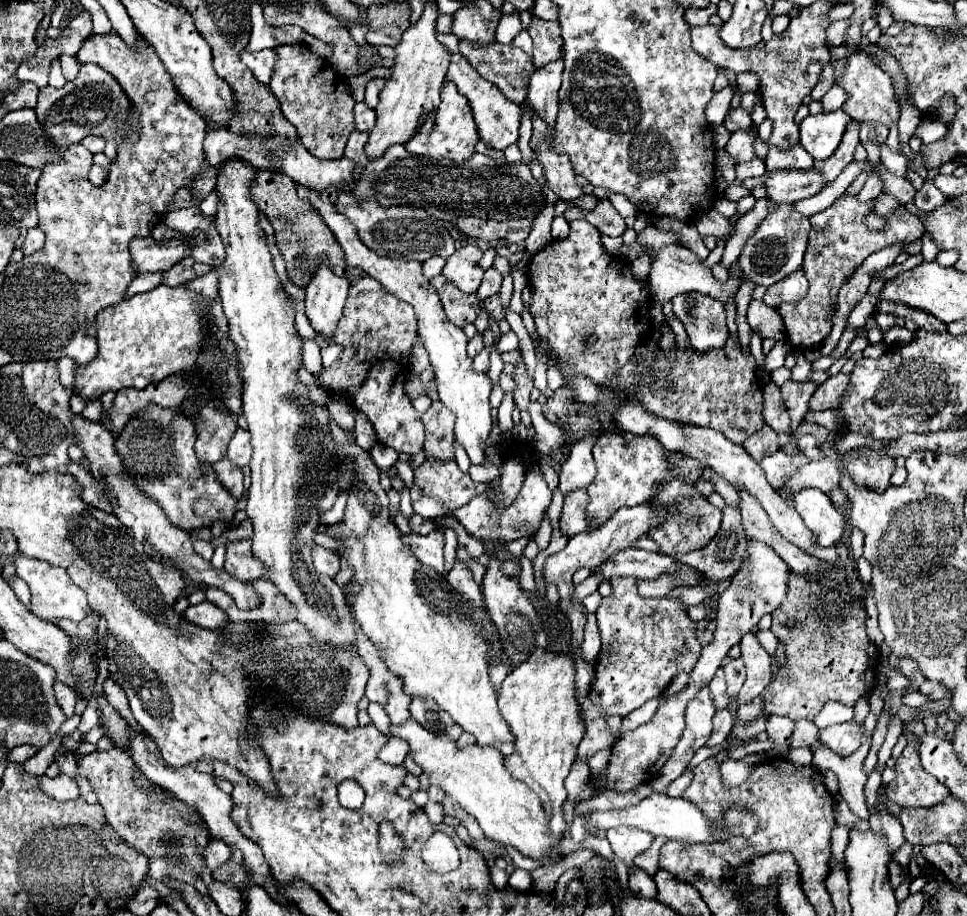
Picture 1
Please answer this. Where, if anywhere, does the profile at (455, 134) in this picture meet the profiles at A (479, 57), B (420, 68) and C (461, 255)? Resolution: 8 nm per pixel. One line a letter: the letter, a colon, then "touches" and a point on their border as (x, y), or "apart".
A: apart
B: touches (428, 114)
C: apart

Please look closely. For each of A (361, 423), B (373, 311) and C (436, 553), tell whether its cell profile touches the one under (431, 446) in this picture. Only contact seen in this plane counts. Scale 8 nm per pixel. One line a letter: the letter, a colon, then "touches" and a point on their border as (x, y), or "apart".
A: apart
B: touches (424, 430)
C: apart

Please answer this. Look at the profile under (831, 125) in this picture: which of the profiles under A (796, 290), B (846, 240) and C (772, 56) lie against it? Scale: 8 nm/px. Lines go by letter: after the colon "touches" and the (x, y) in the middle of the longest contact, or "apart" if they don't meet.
A: apart
B: apart
C: touches (799, 134)

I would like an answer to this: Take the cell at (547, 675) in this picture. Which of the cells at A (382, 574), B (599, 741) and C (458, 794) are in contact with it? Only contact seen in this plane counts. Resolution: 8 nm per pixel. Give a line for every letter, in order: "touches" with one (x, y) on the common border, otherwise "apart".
A: touches (506, 723)
B: touches (580, 740)
C: touches (535, 794)

